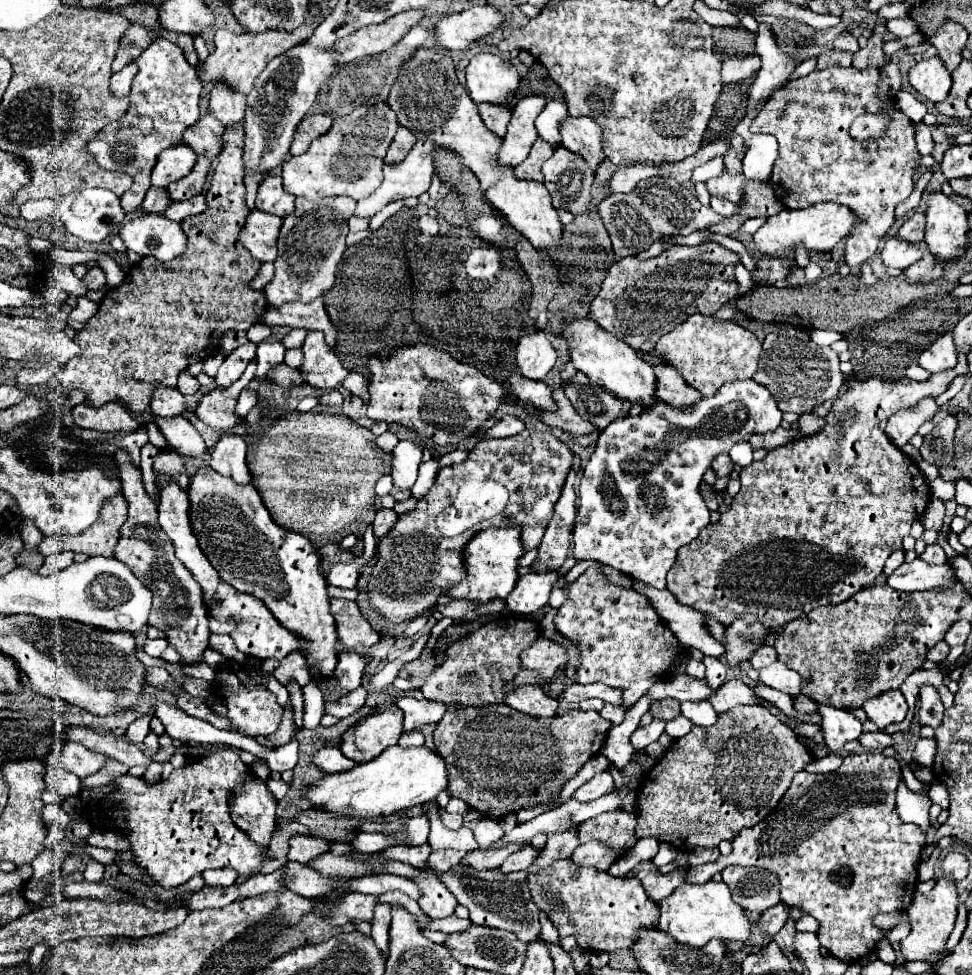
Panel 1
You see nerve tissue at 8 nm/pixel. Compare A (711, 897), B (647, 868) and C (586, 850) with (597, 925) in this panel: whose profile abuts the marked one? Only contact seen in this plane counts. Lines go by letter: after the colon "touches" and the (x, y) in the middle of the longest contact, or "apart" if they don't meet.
A: touches (658, 914)
B: touches (643, 888)
C: touches (587, 865)

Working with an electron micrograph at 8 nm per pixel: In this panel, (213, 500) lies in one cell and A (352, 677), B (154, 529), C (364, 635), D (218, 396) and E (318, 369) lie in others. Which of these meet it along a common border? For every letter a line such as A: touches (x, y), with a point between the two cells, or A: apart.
A: touches (336, 664)
B: apart
C: touches (334, 622)
D: apart
E: apart

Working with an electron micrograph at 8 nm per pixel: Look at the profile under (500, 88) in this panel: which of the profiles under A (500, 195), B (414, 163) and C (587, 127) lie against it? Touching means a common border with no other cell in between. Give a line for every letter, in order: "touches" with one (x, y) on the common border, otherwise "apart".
A: touches (470, 97)
B: apart
C: apart

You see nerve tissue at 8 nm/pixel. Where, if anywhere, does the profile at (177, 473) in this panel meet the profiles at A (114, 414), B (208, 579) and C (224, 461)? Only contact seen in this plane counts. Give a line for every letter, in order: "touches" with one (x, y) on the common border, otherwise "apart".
A: apart
B: touches (175, 482)
C: apart

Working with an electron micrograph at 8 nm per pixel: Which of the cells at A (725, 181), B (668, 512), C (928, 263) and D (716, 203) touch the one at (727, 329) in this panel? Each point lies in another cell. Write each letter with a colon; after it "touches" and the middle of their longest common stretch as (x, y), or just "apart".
A: apart
B: touches (726, 382)
C: apart
D: apart

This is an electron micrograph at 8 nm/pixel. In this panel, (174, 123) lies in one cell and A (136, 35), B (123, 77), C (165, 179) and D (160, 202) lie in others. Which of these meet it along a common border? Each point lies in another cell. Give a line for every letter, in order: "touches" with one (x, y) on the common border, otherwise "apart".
A: touches (148, 44)
B: touches (133, 77)
C: touches (157, 157)
D: touches (144, 196)

